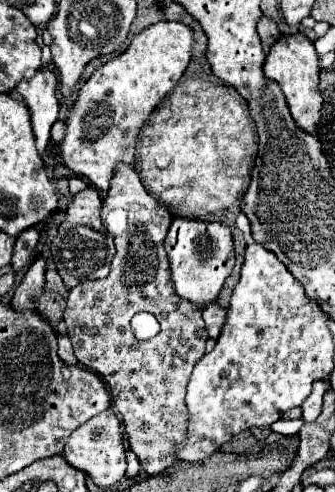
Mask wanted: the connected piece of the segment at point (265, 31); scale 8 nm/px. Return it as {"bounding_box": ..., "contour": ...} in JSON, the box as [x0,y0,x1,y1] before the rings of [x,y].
{"bounding_box":[257,16,279,52],"contour":[[[261,16],[261,18],[259,18],[259,26],[257,26],[257,30],[259,30],[259,36],[261,36],[263,50],[269,52],[269,48],[271,48],[273,42],[275,42],[275,36],[279,34],[277,24],[275,24],[269,16]]]}

